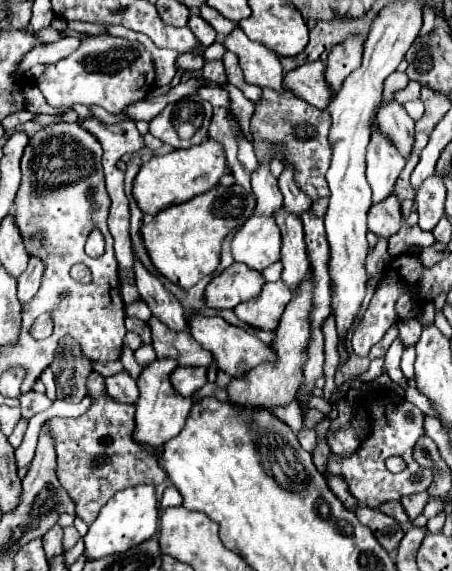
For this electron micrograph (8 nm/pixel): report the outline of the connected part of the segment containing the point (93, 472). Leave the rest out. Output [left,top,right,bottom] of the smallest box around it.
[46,372,166,524]

